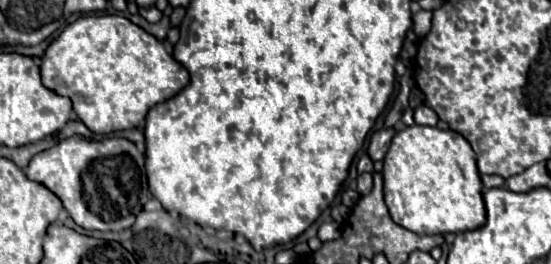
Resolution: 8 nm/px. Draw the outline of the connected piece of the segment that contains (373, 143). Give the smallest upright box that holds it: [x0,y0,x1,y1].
[368,130,394,162]

